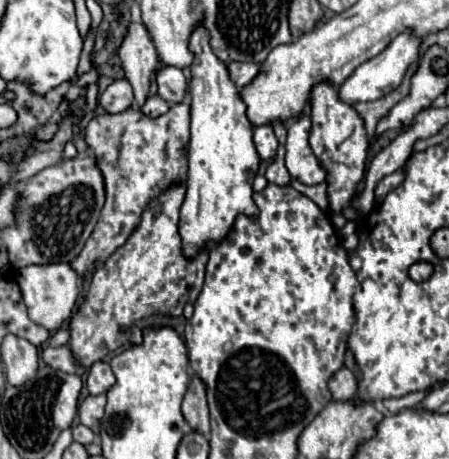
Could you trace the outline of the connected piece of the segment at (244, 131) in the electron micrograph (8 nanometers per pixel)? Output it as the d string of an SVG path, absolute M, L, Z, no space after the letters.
M200 24L192 30L190 36L190 52L194 54L194 62L190 66L190 142L188 142L188 180L186 180L186 200L182 204L182 222L180 234L186 256L198 254L204 244L220 242L230 226L234 224L236 214L258 214L258 206L252 200L252 182L260 168L260 156L256 152L252 140L252 122L246 116L246 104L242 102L240 88L232 82L228 72L228 62L220 60L210 44L210 32Z

